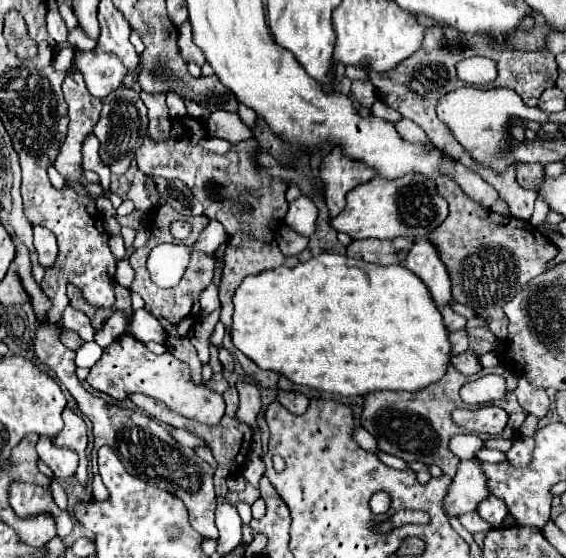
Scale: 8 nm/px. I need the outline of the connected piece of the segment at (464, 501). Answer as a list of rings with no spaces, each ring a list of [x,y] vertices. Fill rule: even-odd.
[[[470,458],[460,460],[458,474],[452,480],[448,496],[444,500],[444,508],[448,516],[462,516],[466,512],[476,510],[478,502],[490,496],[486,488],[486,474],[482,470],[482,460]]]

